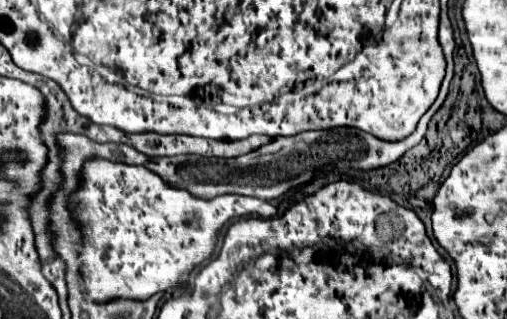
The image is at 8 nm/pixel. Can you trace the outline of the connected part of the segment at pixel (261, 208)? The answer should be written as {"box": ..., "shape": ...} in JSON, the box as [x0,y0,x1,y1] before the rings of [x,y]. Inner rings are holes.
{"box":[71,160,275,302],"shape":[[[89,160],[81,172],[81,188],[71,196],[75,216],[83,230],[83,250],[81,250],[81,272],[85,278],[87,298],[97,302],[107,302],[111,298],[133,298],[145,300],[157,292],[175,288],[187,280],[187,272],[211,256],[217,230],[231,218],[259,214],[261,218],[275,216],[275,206],[265,200],[223,194],[213,200],[195,198],[185,190],[167,186],[157,174],[143,166],[129,166],[109,160]]]}

